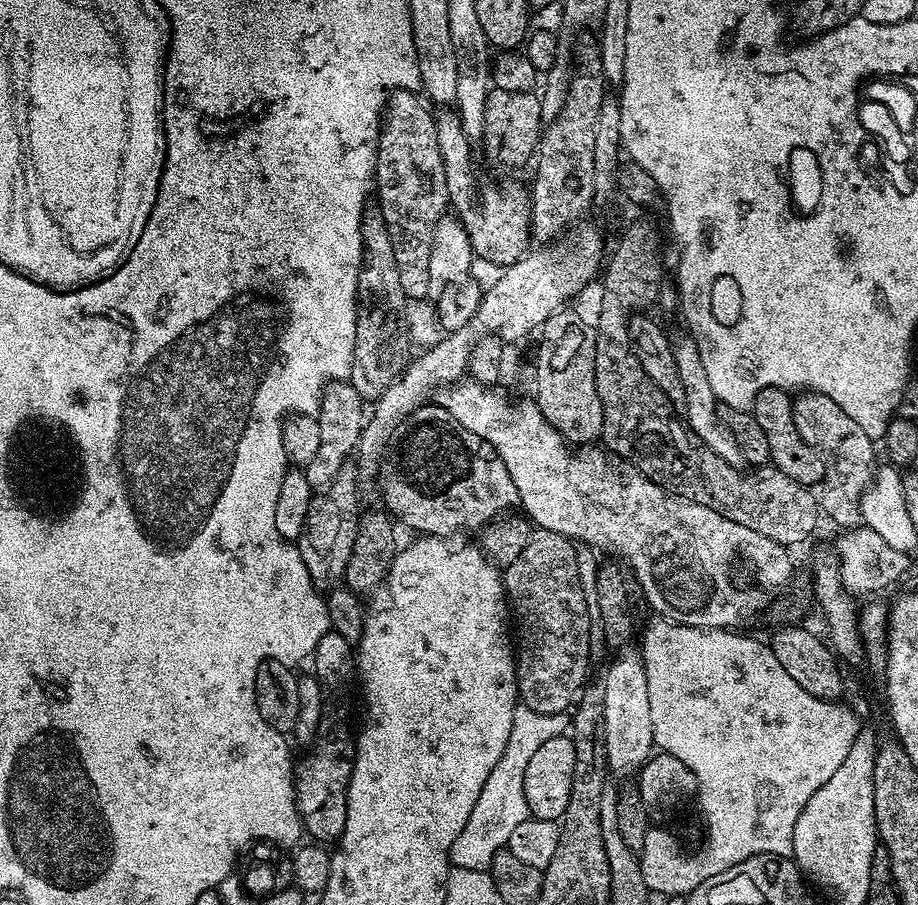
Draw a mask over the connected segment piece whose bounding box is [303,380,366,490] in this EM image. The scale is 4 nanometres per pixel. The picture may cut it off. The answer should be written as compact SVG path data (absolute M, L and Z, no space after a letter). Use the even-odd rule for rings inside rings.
M346 380L329 381L320 399L316 421L319 432L318 451L314 458L304 466L303 474L314 490L323 490L336 476L341 466L351 457L359 445L361 430L366 423L366 414L362 412L364 401L352 384Z

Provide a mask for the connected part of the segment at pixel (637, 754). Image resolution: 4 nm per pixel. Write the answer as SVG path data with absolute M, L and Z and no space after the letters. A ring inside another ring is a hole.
M624 650L602 679L604 690L604 745L608 770L613 777L635 777L653 755L650 696L646 694L646 670L639 651Z

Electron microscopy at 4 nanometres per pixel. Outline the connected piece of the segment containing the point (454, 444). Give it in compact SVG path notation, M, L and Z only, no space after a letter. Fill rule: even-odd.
M429 402L417 408L404 421L403 432L400 449L387 457L378 472L380 488L384 491L383 507L397 525L405 524L416 534L452 538L455 532L464 532L467 528L483 529L503 517L507 508L515 509L519 505L518 486L514 486L514 478L510 478L510 470L506 470L506 462L498 458L494 446L470 434L444 407Z

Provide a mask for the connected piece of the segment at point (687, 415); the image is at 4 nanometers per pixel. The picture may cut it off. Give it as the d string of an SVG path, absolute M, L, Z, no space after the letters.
M673 331L670 339L672 341L672 357L678 366L678 379L682 382L682 390L686 394L682 416L686 421L689 433L695 439L701 440L718 458L722 458L722 462L740 468L744 464L742 450L738 450L738 442L734 442L734 434L730 434L730 430L726 430L726 422L722 422L714 389L710 387L710 378L708 377L710 368L709 365L704 365L704 356L700 353L695 338L687 336L684 332L675 333Z

